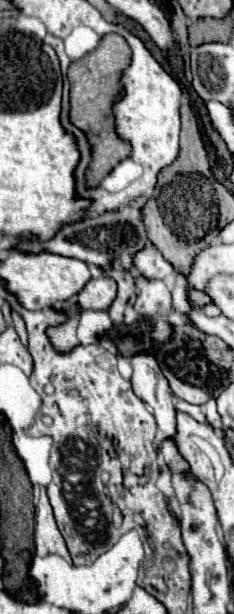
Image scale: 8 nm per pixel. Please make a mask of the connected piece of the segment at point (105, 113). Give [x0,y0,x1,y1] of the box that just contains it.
[68,33,130,187]

